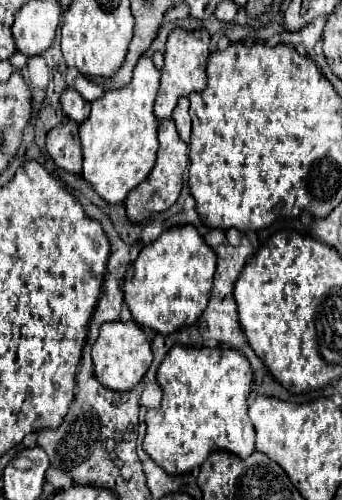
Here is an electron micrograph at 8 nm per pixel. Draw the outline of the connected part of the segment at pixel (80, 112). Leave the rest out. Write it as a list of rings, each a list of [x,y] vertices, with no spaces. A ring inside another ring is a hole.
[[[67,87],[67,89],[63,91],[63,95],[61,95],[61,105],[63,105],[63,113],[65,113],[69,119],[77,121],[77,123],[81,123],[81,121],[89,115],[89,103],[87,103],[75,89],[71,89],[71,87]]]

